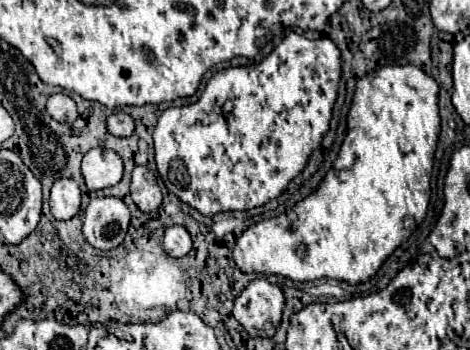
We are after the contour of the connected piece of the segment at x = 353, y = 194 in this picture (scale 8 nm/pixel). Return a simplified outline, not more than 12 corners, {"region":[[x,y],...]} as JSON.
{"region":[[359,79],[317,191],[255,223],[243,273],[357,285],[425,219],[439,85]]}

